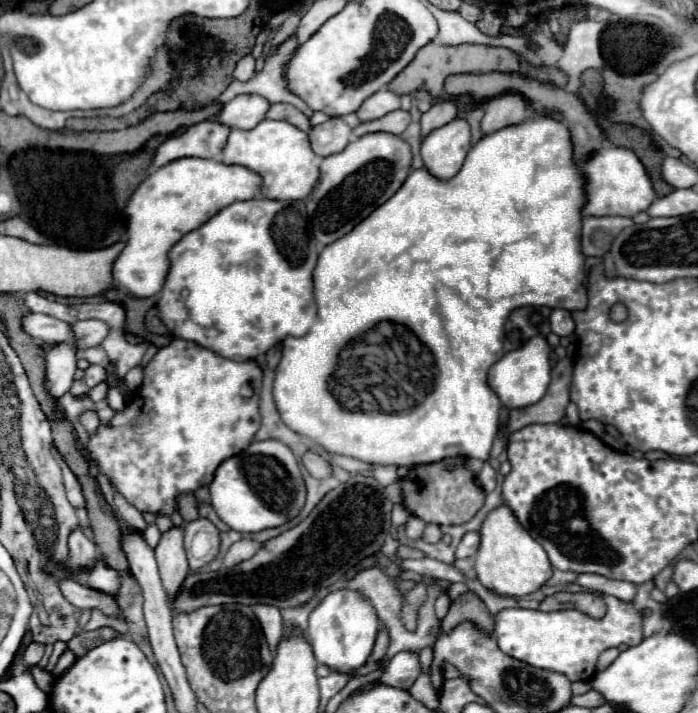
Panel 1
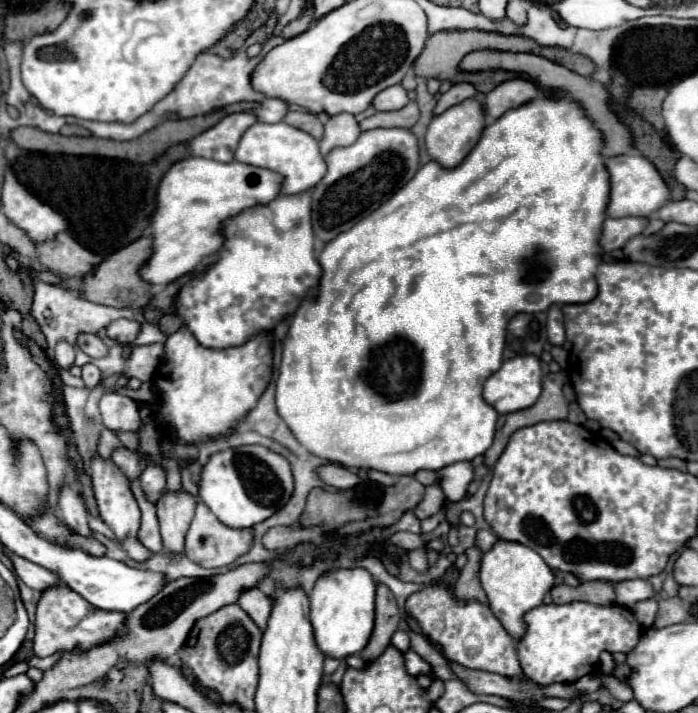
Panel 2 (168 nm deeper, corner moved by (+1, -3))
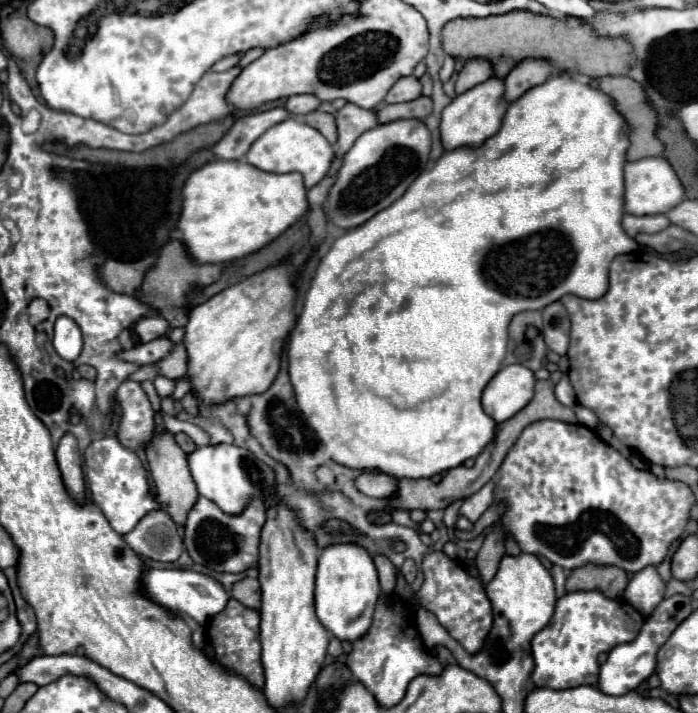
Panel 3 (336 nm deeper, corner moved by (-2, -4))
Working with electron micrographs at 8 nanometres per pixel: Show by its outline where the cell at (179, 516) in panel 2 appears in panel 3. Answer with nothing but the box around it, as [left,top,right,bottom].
[145,431,199,525]

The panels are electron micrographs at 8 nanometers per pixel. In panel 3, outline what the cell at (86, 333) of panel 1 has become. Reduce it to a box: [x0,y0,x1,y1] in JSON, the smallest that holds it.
[135,317,171,343]

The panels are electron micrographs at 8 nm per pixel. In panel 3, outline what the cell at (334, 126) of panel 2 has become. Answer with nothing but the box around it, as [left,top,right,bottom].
[335,103,377,155]

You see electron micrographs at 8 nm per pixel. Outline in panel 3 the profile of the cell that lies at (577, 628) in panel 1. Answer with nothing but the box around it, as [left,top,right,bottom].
[531,591,643,689]

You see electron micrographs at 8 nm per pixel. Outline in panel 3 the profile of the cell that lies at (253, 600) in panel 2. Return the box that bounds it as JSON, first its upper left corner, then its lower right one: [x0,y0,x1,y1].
[231,577,261,609]

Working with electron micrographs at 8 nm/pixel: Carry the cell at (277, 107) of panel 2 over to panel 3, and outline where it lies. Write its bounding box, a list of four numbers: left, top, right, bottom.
[285,95,321,115]

